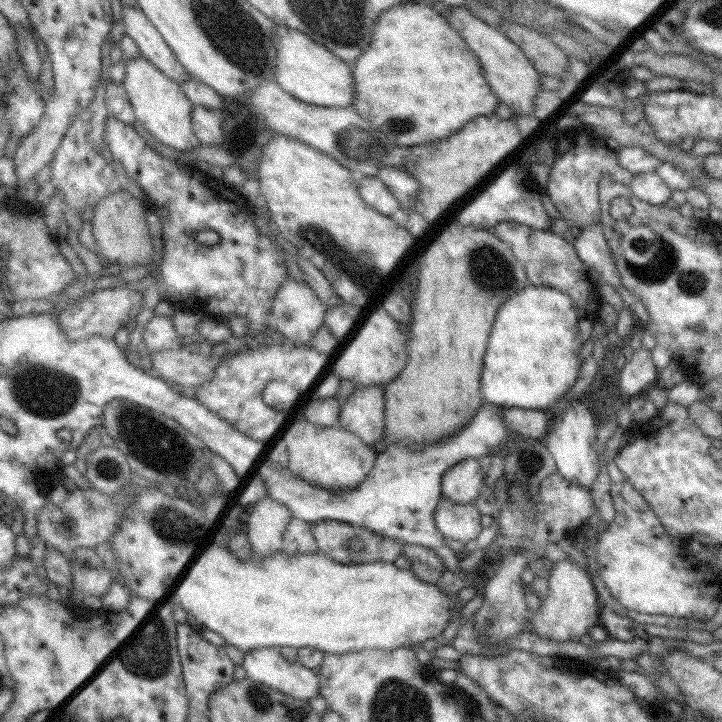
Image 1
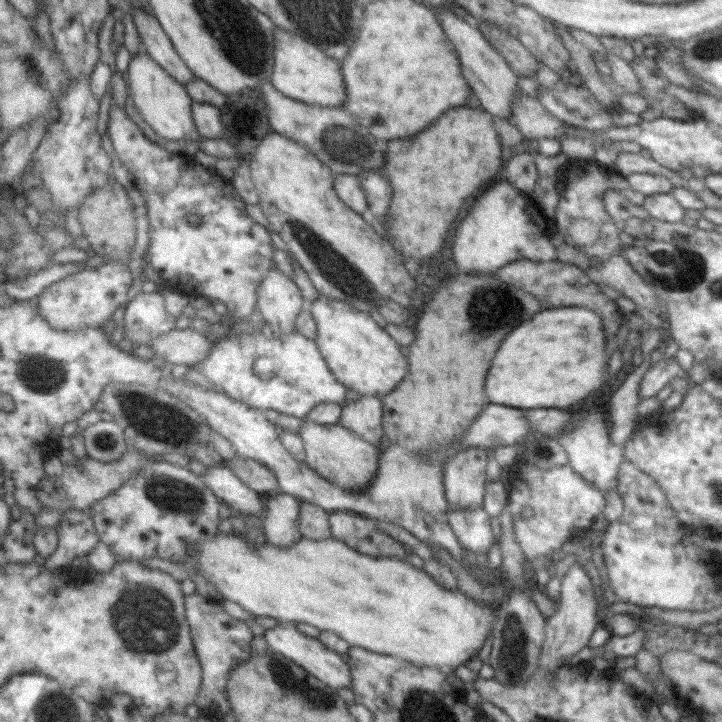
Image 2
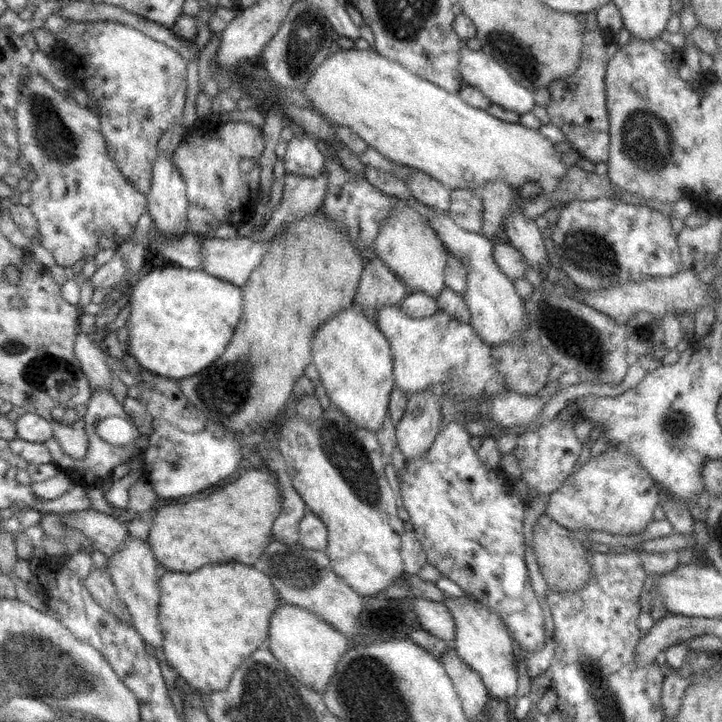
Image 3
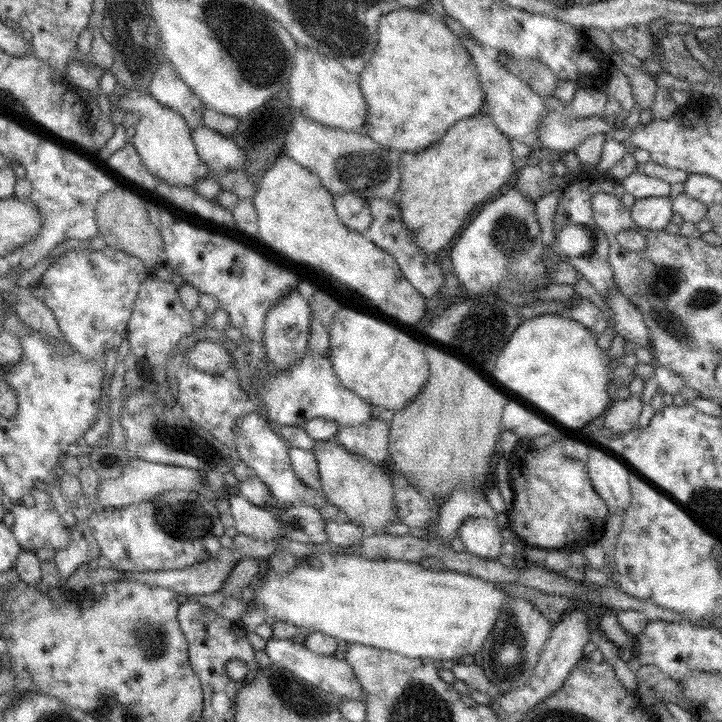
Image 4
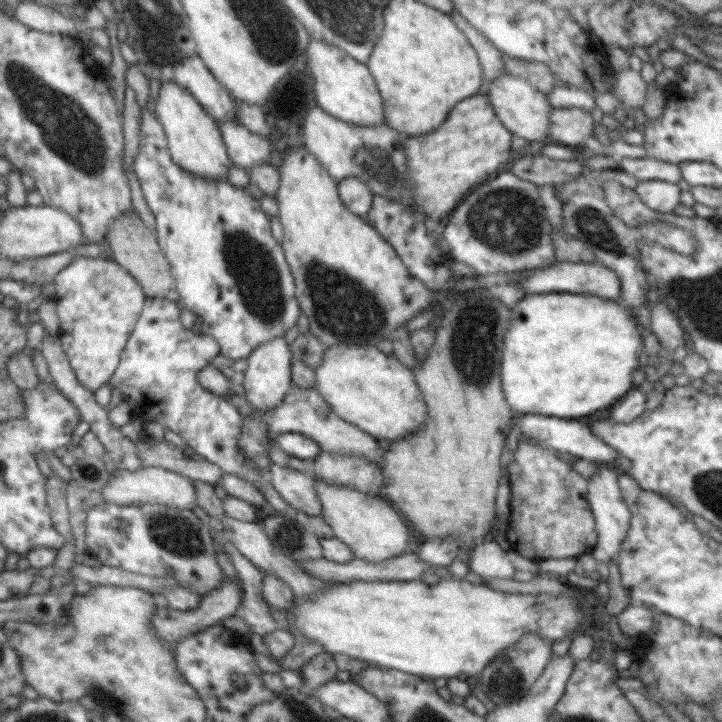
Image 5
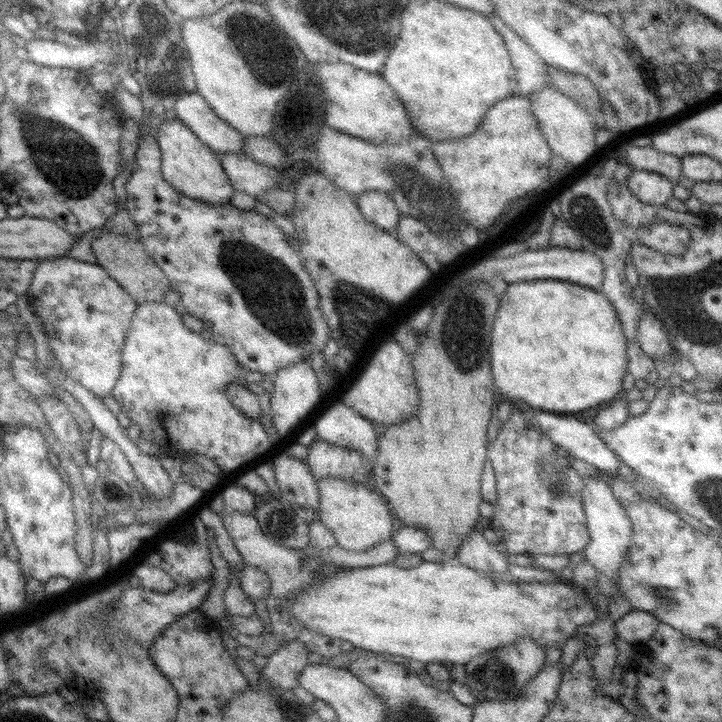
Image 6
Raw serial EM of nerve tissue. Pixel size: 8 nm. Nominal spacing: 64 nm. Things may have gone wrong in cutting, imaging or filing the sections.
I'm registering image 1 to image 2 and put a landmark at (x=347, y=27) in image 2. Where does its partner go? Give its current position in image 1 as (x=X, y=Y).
(x=361, y=33)

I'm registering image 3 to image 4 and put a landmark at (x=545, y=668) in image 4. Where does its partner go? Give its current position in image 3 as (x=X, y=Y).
(x=278, y=8)

